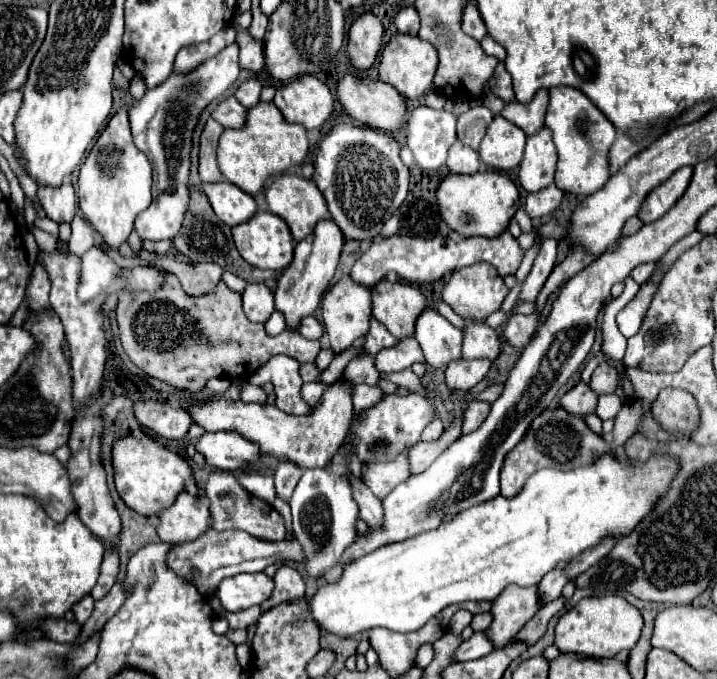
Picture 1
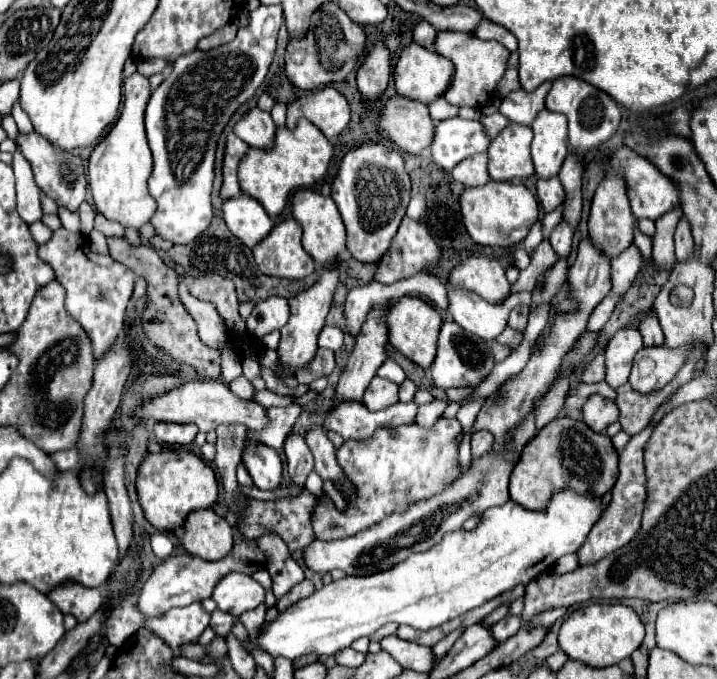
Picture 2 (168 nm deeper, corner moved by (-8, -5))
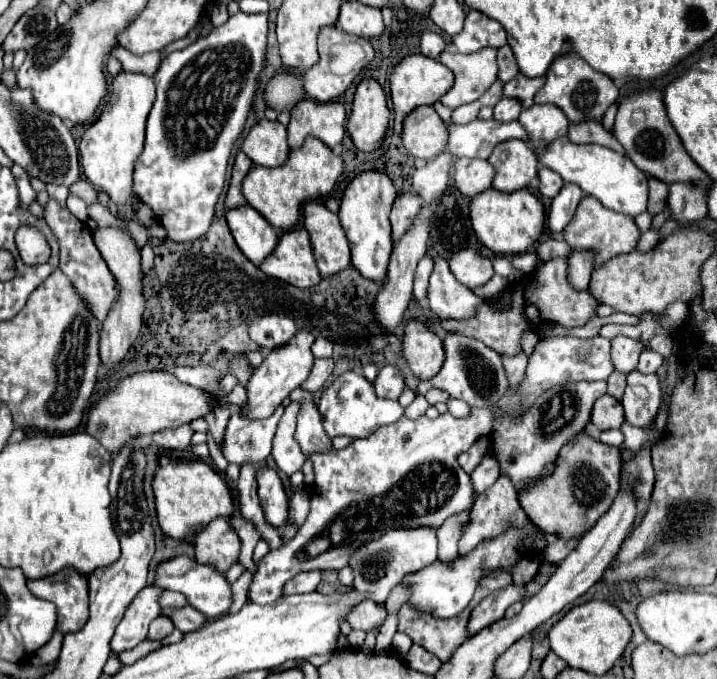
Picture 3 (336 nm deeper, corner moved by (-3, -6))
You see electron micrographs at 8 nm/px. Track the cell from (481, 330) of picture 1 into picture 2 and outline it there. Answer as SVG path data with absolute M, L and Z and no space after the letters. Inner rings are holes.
M450 289L450 307L448 311L452 313L452 319L466 329L468 333L478 335L484 341L494 341L506 327L508 315L512 307L518 303L528 305L530 293L512 293L504 303L500 305L488 305L482 297L476 297L476 293L468 293L462 289Z

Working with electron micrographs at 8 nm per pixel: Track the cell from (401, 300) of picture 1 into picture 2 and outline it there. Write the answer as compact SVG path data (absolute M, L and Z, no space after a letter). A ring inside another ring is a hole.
M404 295L392 303L392 307L388 309L386 321L388 321L386 325L388 325L390 345L396 351L400 351L402 355L406 355L408 359L412 359L414 363L418 363L420 367L428 369L434 361L434 355L436 355L436 337L438 337L438 331L442 325L440 311L436 311L430 303L426 303L420 297Z

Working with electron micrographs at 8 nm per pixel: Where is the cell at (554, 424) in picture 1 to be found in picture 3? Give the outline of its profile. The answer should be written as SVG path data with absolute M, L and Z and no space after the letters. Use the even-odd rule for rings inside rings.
M579 434L571 446L563 448L559 454L559 466L555 474L547 478L547 482L539 482L539 486L531 486L527 494L519 494L519 502L531 522L539 526L547 534L555 534L557 538L579 538L595 522L609 510L615 494L621 488L621 452L619 448L607 446L599 440L593 440L589 434Z

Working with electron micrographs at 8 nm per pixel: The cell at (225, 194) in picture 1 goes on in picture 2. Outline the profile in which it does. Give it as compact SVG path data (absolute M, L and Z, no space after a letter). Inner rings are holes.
M244 193L224 199L222 213L228 229L248 247L254 247L274 227L264 207L254 197Z

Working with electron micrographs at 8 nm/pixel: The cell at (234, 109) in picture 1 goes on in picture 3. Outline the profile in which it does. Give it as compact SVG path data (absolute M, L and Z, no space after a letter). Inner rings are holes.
M267 118L259 120L245 138L241 150L257 166L283 166L291 152L287 144L287 126L283 126L281 122L271 122Z

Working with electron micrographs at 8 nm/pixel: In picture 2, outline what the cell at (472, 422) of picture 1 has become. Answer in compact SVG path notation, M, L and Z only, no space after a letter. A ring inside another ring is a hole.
M478 431L472 435L472 457L482 457L484 453L488 453L488 449L492 449L494 445L494 435L490 431Z

